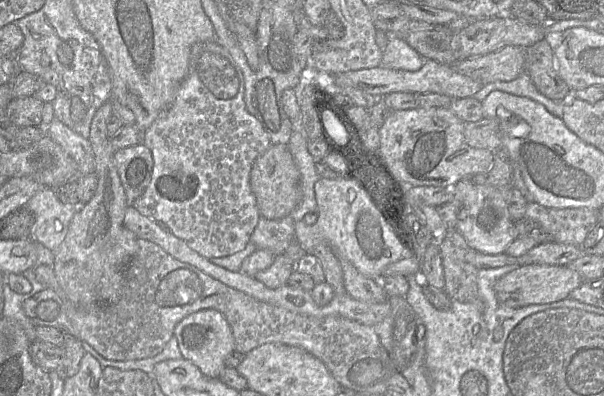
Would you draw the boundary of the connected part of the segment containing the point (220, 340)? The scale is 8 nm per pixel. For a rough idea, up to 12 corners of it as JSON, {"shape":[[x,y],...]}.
{"shape":[[215,309],[175,327],[179,350],[218,378],[235,350],[231,327]]}

